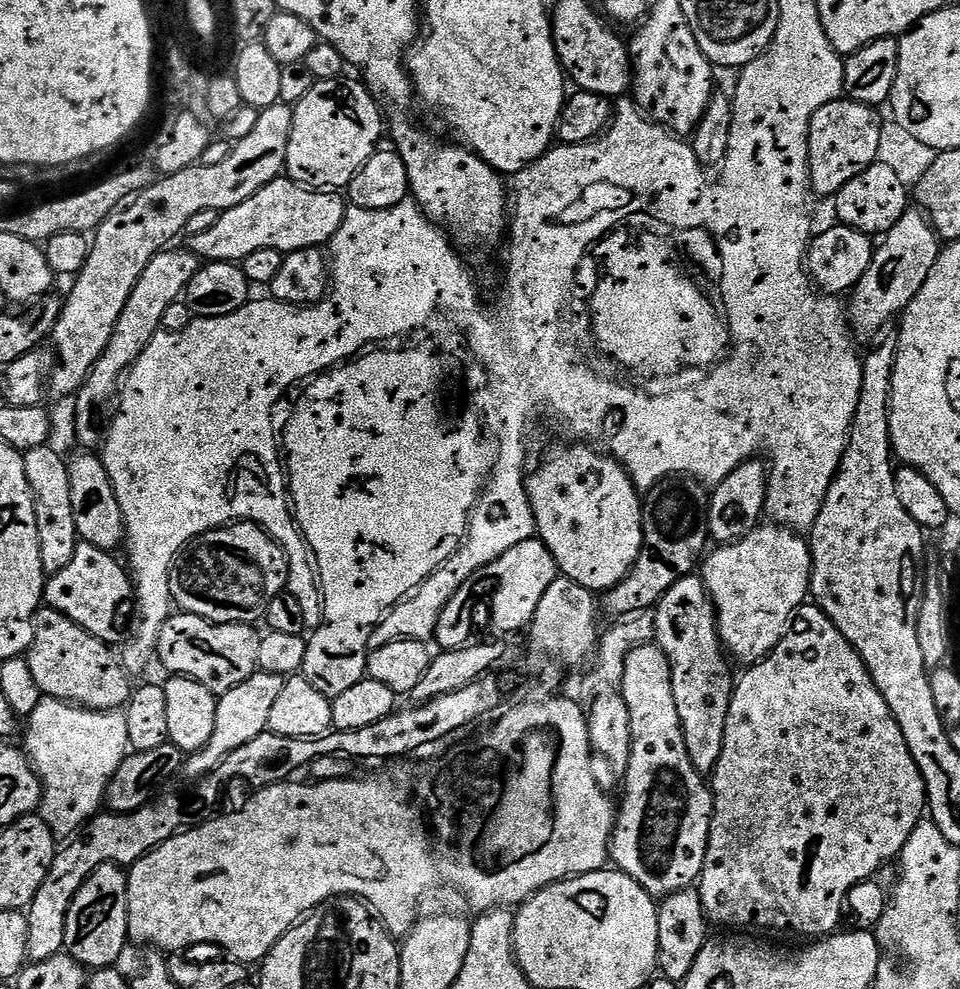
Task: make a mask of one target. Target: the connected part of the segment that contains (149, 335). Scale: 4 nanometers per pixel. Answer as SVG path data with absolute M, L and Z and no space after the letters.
M165 250L158 253L142 270L142 278L138 278L138 286L130 294L126 302L126 310L122 310L122 318L114 328L114 334L102 358L95 363L94 370L88 375L80 391L74 397L76 403L76 440L84 450L96 450L108 438L112 423L120 413L120 394L122 381L138 362L138 358L150 346L156 333L161 331L162 314L166 314L172 303L179 301L185 295L190 282L200 273L202 261L200 257L187 250L172 252Z

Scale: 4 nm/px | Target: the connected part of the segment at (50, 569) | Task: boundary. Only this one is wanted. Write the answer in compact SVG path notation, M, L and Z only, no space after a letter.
M52 446L35 448L23 453L24 469L36 507L38 542L42 554L42 566L48 576L58 574L70 566L78 546L82 543L78 526L74 526L74 506L70 503L70 474L68 460L60 457Z

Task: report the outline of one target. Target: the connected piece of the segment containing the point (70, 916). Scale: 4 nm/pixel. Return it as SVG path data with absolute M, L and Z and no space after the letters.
M103 864L86 878L86 882L72 899L66 914L64 946L85 969L111 968L119 965L128 939L128 873L121 865Z

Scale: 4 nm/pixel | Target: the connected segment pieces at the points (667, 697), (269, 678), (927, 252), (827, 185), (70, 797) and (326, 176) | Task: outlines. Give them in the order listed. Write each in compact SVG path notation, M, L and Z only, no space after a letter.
M649 642L638 646L630 650L630 654L623 661L624 672L620 675L618 692L626 702L626 710L630 710L632 749L628 771L622 777L624 801L619 801L618 804L610 860L619 871L634 878L634 882L641 884L654 898L663 898L680 892L683 888L691 888L699 881L706 862L706 850L712 829L712 790L709 781L700 775L694 762L690 762L690 753L686 751L678 706L674 706L670 662L660 645Z
M258 670L246 682L242 682L242 686L234 686L234 690L219 697L216 701L214 734L210 738L210 742L206 746L202 746L202 750L191 753L183 761L182 776L192 780L188 782L203 780L205 776L218 770L218 766L222 766L222 762L226 758L230 758L230 754L234 754L234 750L238 750L238 746L246 746L246 742L254 742L254 738L258 738L258 734L267 732L270 710L274 710L274 702L278 702L278 694L282 694L284 681L285 677L278 674L266 674Z
M909 210L898 218L898 222L889 232L883 233L884 245L877 247L872 253L870 270L858 282L850 293L850 299L846 304L846 315L850 321L850 327L857 337L865 336L871 338L882 326L893 323L903 313L905 308L910 306L910 302L922 290L926 278L930 278L930 270L934 270L934 262L938 262L942 251L942 241L936 234L935 228L920 210Z
M841 98L822 106L822 110L813 114L808 135L808 161L812 167L812 191L817 197L836 197L846 182L858 178L862 170L879 161L882 120L876 117L876 112L875 107Z
M40 698L28 716L28 733L24 736L22 748L31 760L33 768L36 769L36 775L39 776L42 785L39 815L43 816L55 836L72 838L101 811L100 803L101 806L105 803L111 780L130 752L126 734L126 718L124 712L120 710L89 712L63 700Z
M359 79L317 80L314 90L295 104L292 110L292 129L290 130L290 146L286 146L287 179L305 188L313 190L344 190L348 183L366 166L366 162L381 147L380 135L385 135L386 120L375 96Z

